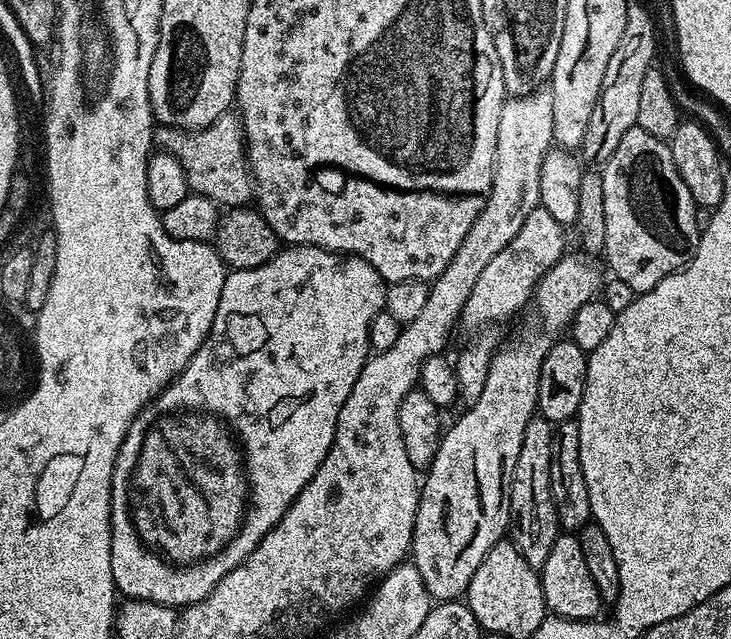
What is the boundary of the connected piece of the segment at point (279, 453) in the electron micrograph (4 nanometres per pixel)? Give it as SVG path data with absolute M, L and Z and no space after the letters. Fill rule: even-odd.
M284 246L262 266L237 268L225 275L222 298L208 336L198 346L194 358L176 373L176 379L136 415L114 462L112 573L121 597L129 600L152 597L152 592L144 592L144 588L148 588L148 572L156 576L160 564L148 564L148 560L156 560L156 552L144 552L144 548L160 548L164 540L172 540L180 548L188 544L184 528L172 528L172 532L156 528L156 524L172 524L168 512L176 516L176 524L188 524L180 516L192 516L192 536L200 536L200 588L192 596L205 600L212 587L258 547L326 458L336 437L338 414L370 355L372 319L383 311L378 270L362 258L327 252L318 246ZM196 516L204 516L200 532L196 532ZM208 516L212 516L212 548L208 548L212 556L204 556ZM128 552L132 552L132 560L124 560ZM204 560L212 560L208 580L204 580L204 568L208 568ZM128 576L136 576L140 592L132 592Z

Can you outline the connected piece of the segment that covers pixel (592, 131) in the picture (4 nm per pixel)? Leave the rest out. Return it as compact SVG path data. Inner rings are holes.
M636 2L629 3L626 14L626 30L622 30L622 38L618 42L618 50L614 50L614 58L610 58L610 66L606 66L606 78L602 78L602 90L598 102L594 106L594 114L590 114L590 126L586 126L586 138L582 145L583 159L589 160L589 165L600 166L604 161L614 154L614 149L618 147L618 142L622 142L622 134L626 130L636 127L638 118L638 101L640 91L642 91L642 78L646 78L646 70L653 67L658 47L655 40L655 22L653 13L643 8Z

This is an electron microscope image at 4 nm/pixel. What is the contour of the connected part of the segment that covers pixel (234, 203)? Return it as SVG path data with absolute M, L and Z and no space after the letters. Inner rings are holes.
M222 115L210 122L210 126L197 132L156 126L152 129L152 142L159 151L169 152L178 158L178 162L182 162L182 170L186 170L186 182L195 195L210 198L217 206L228 210L253 203L254 181L252 170L248 167L248 149L239 115Z

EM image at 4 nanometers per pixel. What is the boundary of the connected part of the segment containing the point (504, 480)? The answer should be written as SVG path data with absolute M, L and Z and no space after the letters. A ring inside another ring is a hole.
M571 254L565 255L536 284L530 301L532 321L525 326L524 333L517 340L510 341L505 348L503 345L493 356L490 370L486 374L486 386L482 386L478 402L467 405L463 409L464 413L449 428L447 425L432 464L426 469L414 522L410 563L417 568L433 601L460 600L468 591L470 578L474 578L474 570L482 566L482 558L486 558L486 554L490 554L492 547L505 539L509 531L510 486L513 482L514 462L518 462L518 450L522 450L522 434L538 412L536 403L542 362L550 346L561 339L563 332L560 331L563 328L565 331L571 325L574 314L578 314L578 306L597 299L602 288L602 275L600 276L599 266L595 264L596 260L582 259L584 260Z

